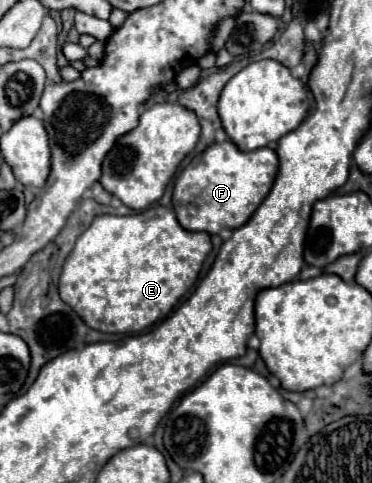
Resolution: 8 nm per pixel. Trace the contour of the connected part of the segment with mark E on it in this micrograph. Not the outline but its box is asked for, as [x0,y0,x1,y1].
[58,206,210,334]

